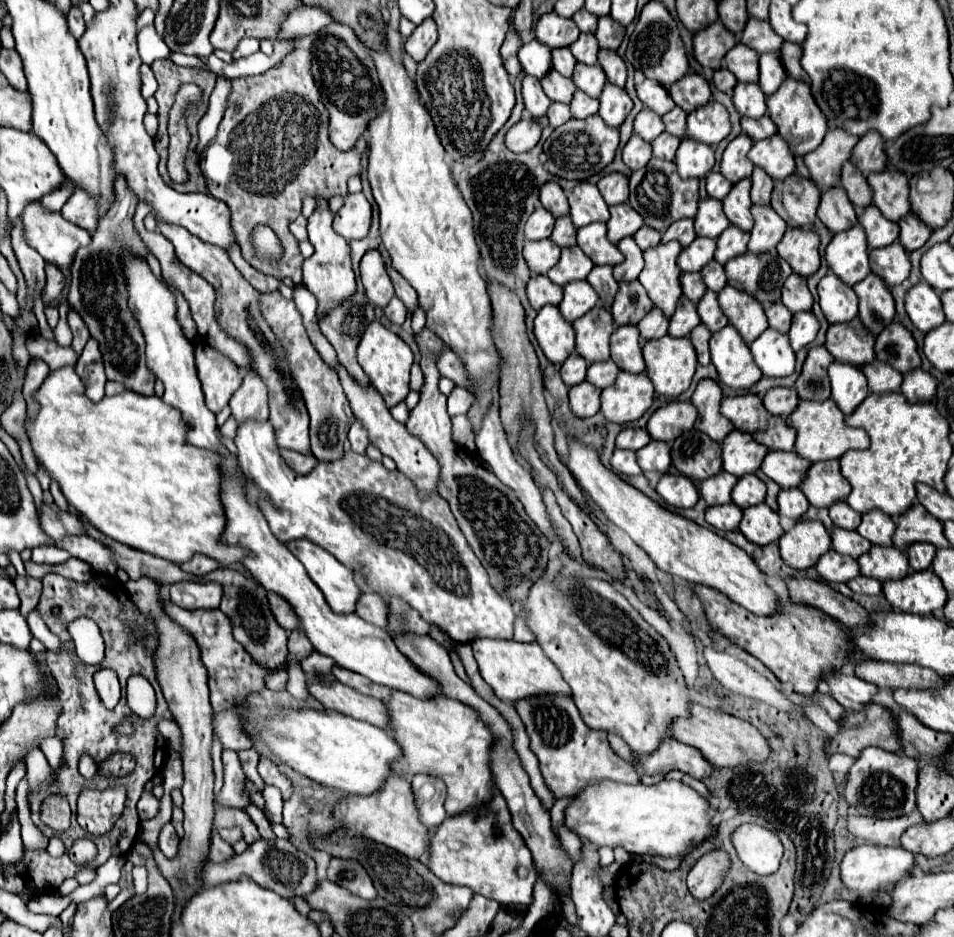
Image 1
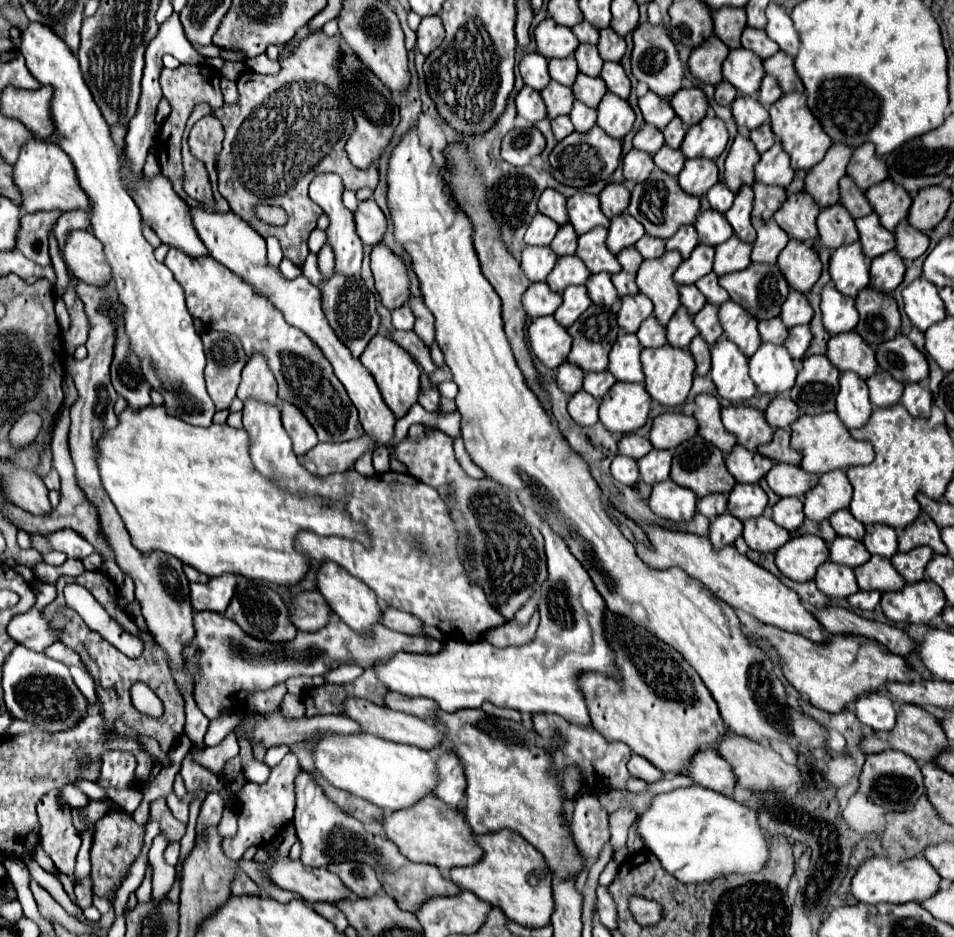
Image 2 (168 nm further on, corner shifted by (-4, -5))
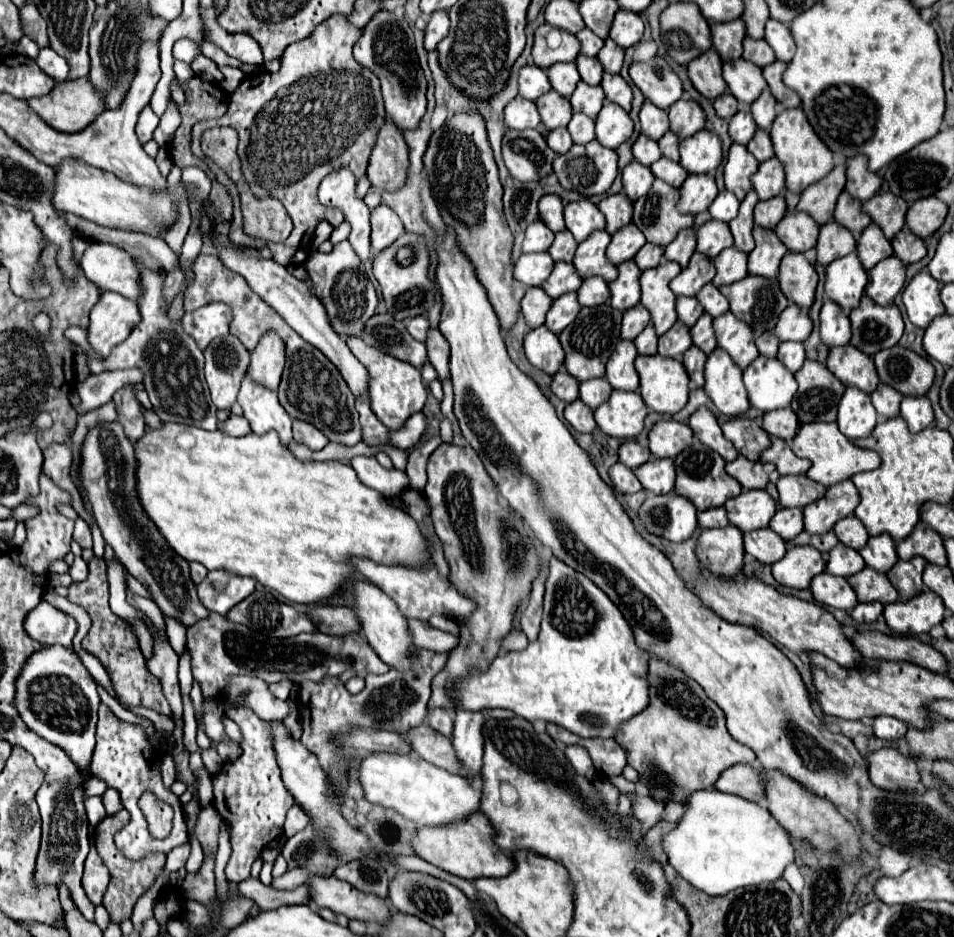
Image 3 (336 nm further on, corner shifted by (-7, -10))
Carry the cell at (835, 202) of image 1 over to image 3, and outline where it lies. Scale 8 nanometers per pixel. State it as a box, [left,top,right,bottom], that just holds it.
[815,221,857,267]

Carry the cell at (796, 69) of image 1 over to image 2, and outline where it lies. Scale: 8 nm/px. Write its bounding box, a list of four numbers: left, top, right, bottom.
[764,52,804,92]

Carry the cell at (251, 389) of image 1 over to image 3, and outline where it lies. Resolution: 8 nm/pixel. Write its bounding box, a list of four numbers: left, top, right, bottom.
[249,331,285,389]

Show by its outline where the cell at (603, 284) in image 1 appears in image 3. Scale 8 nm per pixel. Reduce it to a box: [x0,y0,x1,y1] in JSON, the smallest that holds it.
[577,277,609,305]

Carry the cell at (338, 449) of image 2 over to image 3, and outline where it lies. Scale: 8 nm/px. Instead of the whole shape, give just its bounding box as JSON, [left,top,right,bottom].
[389,411,427,449]

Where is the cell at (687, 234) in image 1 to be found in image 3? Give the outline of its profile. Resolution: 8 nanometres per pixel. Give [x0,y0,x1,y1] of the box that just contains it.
[663,229,697,269]

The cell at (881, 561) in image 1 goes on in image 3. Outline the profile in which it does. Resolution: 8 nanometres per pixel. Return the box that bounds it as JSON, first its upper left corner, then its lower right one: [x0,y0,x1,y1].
[849,569,899,605]

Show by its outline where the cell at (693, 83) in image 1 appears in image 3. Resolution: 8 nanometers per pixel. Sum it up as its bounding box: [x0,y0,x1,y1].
[669,99,705,139]

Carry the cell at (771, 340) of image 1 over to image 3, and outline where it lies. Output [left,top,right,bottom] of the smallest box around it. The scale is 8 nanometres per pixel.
[743,355,797,413]

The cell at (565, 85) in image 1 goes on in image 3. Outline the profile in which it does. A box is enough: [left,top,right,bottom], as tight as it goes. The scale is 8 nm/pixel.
[535,89,573,131]

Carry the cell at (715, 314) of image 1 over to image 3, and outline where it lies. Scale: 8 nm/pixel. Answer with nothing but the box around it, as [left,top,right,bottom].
[691,313,717,355]

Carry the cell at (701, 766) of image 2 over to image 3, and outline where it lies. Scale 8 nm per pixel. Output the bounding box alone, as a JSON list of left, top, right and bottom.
[715,765,767,807]

